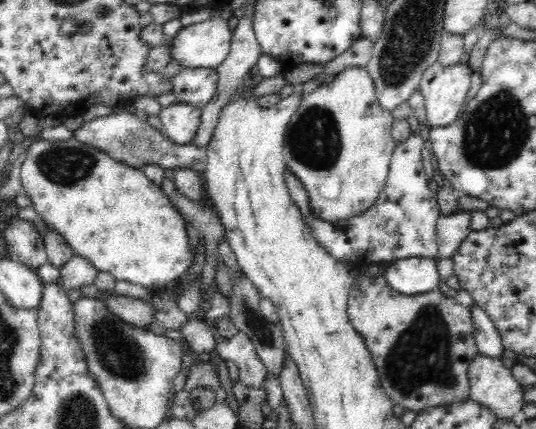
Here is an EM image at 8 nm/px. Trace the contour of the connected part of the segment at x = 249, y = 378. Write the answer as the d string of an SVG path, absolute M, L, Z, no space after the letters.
M238 333L227 340L219 340L216 350L219 357L233 361L239 367L241 383L256 389L264 385L268 373L246 335Z

